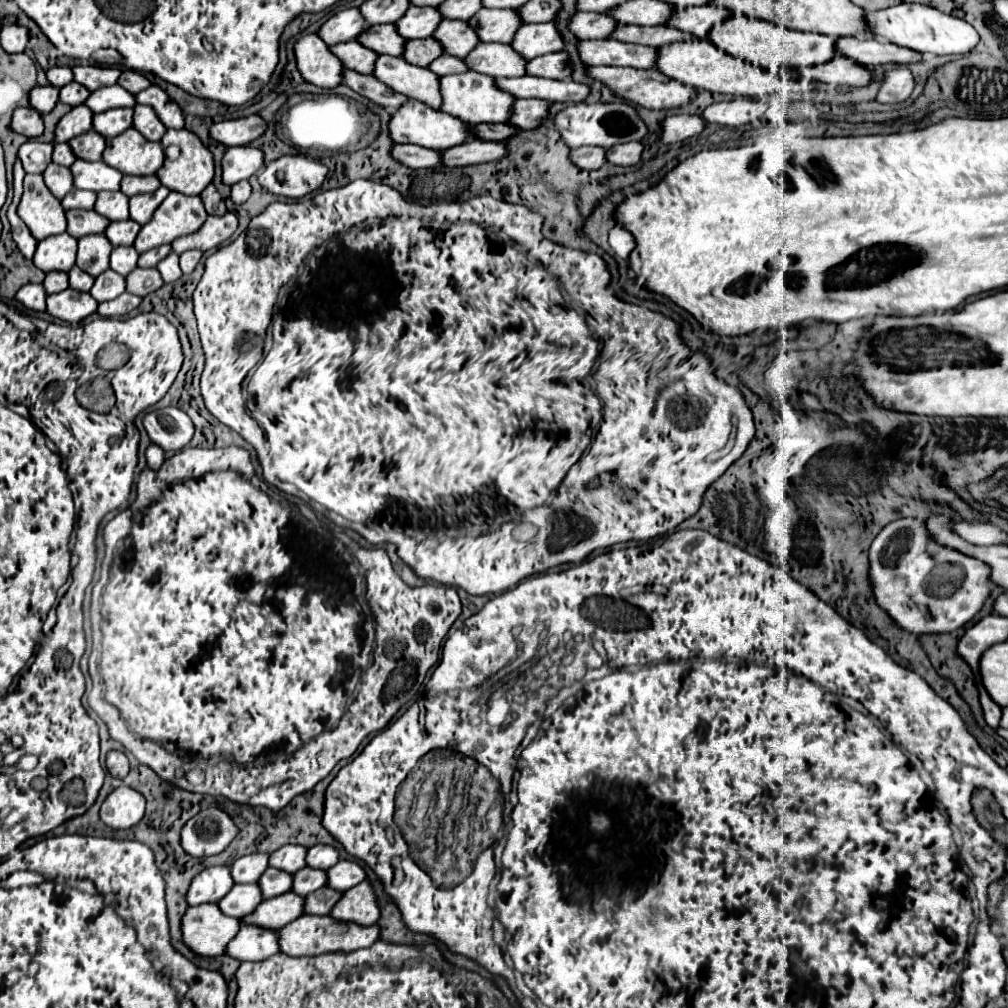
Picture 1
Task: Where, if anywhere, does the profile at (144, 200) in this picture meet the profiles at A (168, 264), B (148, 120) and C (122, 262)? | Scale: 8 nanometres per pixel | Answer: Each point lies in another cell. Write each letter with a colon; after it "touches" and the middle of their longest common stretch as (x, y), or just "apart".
A: apart
B: apart
C: apart

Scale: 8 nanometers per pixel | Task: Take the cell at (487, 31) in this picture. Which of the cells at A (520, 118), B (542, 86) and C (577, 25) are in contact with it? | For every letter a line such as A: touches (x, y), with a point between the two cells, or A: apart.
A: apart
B: apart
C: apart

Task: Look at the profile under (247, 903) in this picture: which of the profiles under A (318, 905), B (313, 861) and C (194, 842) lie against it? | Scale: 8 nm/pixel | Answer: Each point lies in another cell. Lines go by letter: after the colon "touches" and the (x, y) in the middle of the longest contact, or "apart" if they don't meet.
A: apart
B: apart
C: apart

